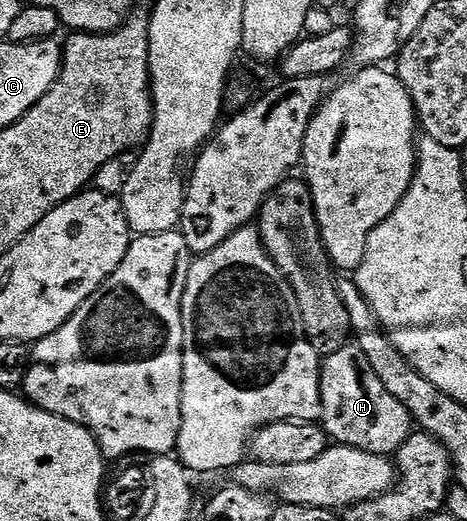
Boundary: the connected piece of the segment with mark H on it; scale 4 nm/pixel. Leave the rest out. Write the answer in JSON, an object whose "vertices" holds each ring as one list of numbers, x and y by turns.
{"vertices":[[356,345,336,349,336,353,321,360,320,401,321,426,335,444,364,449,368,453,393,456,408,441,412,433,412,420,408,409,384,389,384,381,376,377,368,357]]}

